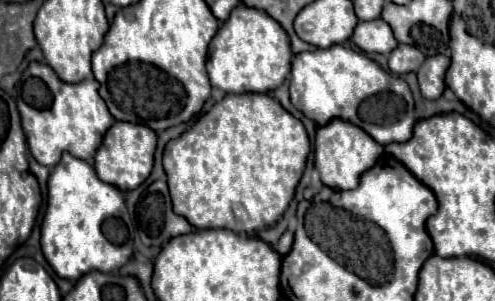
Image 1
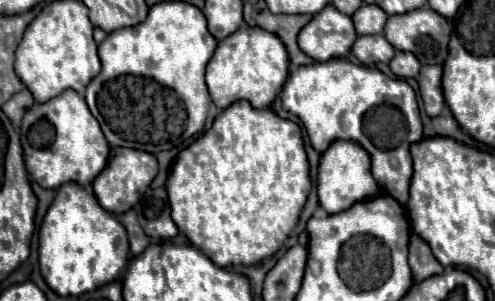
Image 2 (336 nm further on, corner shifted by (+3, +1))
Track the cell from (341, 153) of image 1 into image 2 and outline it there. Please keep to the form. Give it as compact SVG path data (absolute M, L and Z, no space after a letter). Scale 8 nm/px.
M334 141L320 159L318 169L318 199L326 213L336 215L350 209L354 203L368 201L382 195L370 173L370 155L354 141Z

